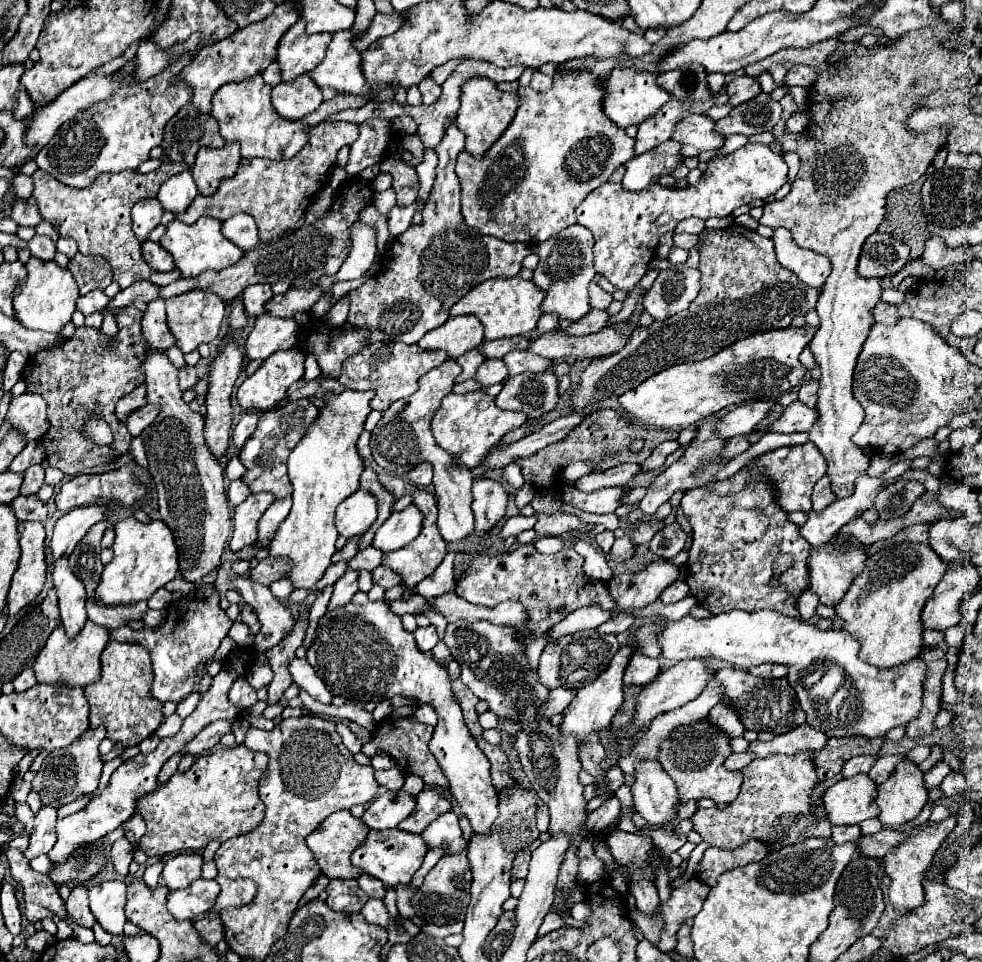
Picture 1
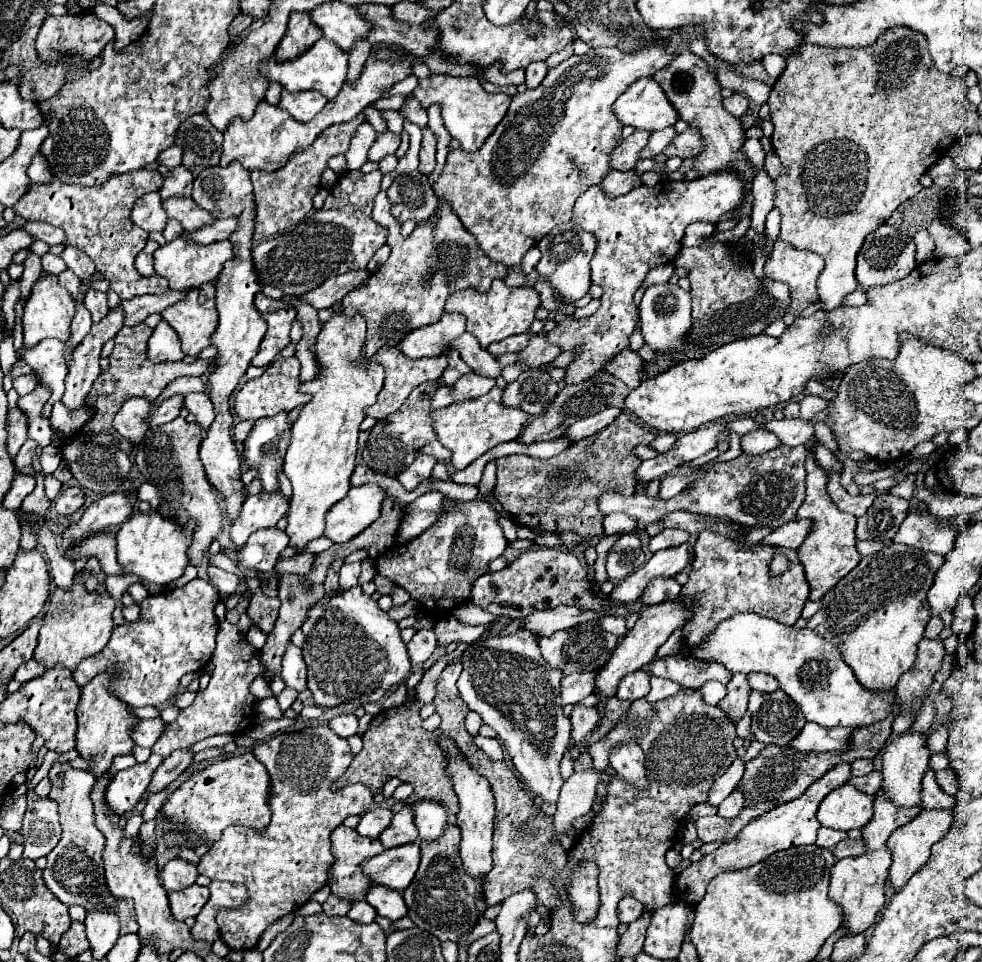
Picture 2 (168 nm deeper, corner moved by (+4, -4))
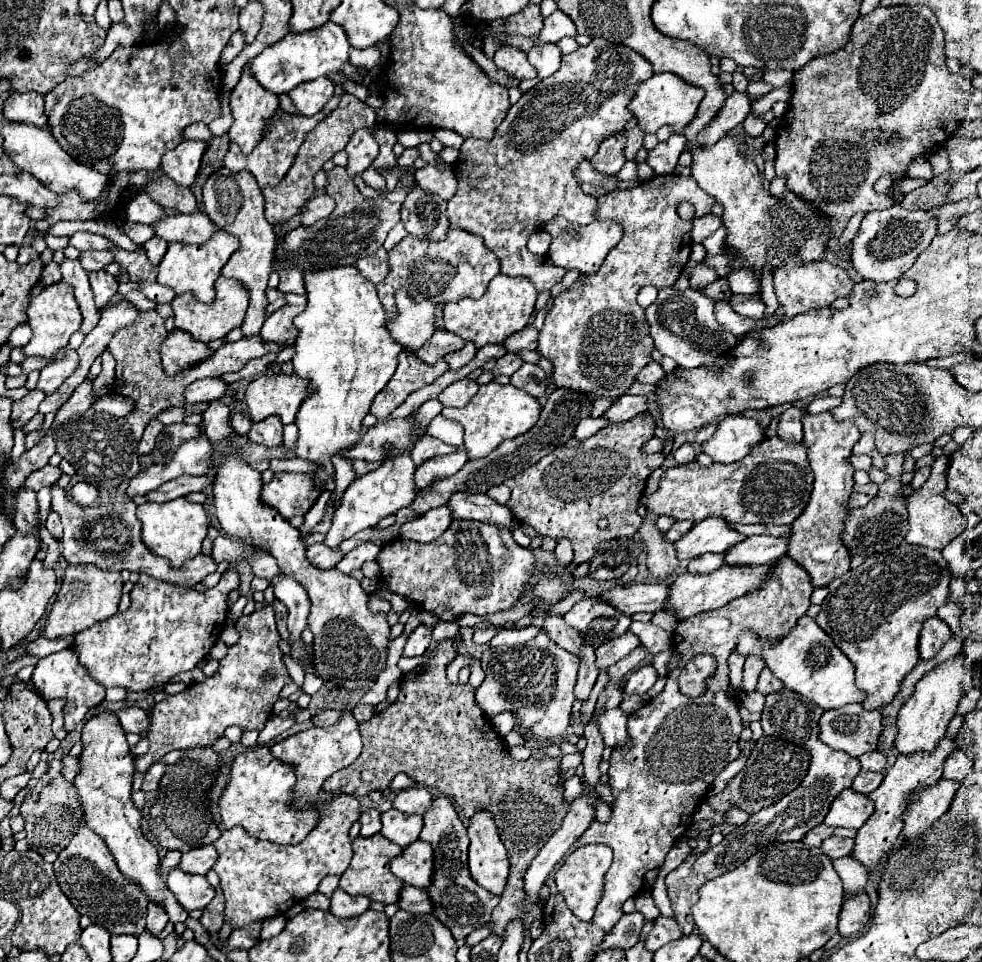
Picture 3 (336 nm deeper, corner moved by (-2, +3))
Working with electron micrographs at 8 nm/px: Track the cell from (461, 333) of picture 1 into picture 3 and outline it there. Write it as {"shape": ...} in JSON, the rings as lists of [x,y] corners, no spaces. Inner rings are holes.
{"shape":[[[404,290],[396,292],[398,318],[388,324],[392,338],[408,350],[422,348],[436,332],[436,304],[424,300],[416,304]]]}

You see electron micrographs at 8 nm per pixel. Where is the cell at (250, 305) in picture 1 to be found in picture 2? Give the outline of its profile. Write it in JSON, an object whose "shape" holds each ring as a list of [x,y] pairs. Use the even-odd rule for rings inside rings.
{"shape":[[[258,293],[256,295],[256,309],[260,313],[270,313],[270,311],[278,311],[284,307],[284,301],[276,301],[276,299],[270,299],[266,297],[264,293]]]}

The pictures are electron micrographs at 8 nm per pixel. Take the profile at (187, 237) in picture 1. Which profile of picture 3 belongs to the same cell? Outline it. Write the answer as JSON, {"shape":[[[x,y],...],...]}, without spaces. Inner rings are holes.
{"shape":[[[220,230],[216,232],[208,242],[200,246],[190,246],[182,242],[172,242],[158,266],[158,280],[160,284],[168,284],[176,294],[192,292],[202,302],[214,300],[214,280],[220,276],[222,266],[228,262],[228,258],[238,250],[236,236]]]}

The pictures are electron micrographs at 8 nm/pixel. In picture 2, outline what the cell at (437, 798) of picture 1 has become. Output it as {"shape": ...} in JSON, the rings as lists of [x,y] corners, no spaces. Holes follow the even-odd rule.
{"shape":[[[404,805],[402,811],[392,817],[390,825],[382,831],[382,835],[378,839],[382,841],[382,845],[386,849],[400,847],[400,845],[406,845],[406,843],[414,843],[418,839],[418,829],[414,825],[412,809],[408,805]]]}

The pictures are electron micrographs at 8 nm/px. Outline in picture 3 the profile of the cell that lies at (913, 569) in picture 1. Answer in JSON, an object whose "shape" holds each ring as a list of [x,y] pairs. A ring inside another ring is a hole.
{"shape":[[[900,544],[892,548],[892,552],[878,552],[876,556],[868,556],[862,566],[848,570],[844,576],[828,584],[830,594],[824,598],[816,622],[856,666],[856,686],[868,694],[868,698],[862,702],[864,708],[882,708],[896,696],[902,678],[920,660],[918,636],[922,624],[924,620],[936,616],[936,610],[946,604],[950,592],[948,584],[950,570],[948,562],[942,558],[942,552],[912,544]]]}

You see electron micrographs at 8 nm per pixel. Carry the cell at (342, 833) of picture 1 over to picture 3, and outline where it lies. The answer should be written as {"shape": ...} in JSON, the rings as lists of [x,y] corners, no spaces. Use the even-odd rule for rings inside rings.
{"shape":[[[374,834],[370,838],[356,836],[352,840],[352,850],[354,850],[354,858],[352,858],[350,866],[346,868],[346,872],[340,876],[340,888],[344,892],[348,892],[350,896],[364,894],[364,896],[370,896],[370,900],[374,900],[374,902],[394,904],[398,900],[402,882],[396,876],[392,876],[388,862],[390,862],[390,858],[402,854],[402,848],[392,844],[390,840],[386,840],[382,834]]]}

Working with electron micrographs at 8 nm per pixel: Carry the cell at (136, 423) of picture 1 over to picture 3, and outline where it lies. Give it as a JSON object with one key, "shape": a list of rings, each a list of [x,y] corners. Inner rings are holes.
{"shape":[[[204,378],[192,382],[186,392],[184,400],[186,404],[198,404],[198,402],[210,402],[216,398],[222,398],[226,392],[226,384],[220,378]]]}

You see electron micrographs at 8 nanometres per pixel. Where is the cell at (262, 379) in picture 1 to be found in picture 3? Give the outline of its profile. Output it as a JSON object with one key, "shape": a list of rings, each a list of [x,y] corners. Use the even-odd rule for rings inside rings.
{"shape":[[[296,374],[260,376],[248,384],[244,400],[254,422],[272,414],[280,416],[282,424],[292,424],[302,400],[308,396],[308,380]]]}

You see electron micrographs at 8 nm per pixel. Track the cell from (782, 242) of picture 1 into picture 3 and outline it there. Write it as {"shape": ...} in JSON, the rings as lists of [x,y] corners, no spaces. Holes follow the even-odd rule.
{"shape":[[[816,260],[812,264],[792,264],[788,268],[778,268],[774,270],[774,288],[778,302],[784,306],[784,314],[788,318],[808,312],[812,308],[824,308],[830,306],[838,296],[848,296],[852,292],[854,282],[850,280],[848,272],[830,262],[830,260]]]}

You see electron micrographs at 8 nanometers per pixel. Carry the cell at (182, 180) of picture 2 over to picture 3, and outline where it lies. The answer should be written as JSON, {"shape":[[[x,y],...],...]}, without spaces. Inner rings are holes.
{"shape":[[[184,140],[180,146],[164,154],[162,172],[180,186],[192,186],[204,150],[206,150],[204,142]]]}

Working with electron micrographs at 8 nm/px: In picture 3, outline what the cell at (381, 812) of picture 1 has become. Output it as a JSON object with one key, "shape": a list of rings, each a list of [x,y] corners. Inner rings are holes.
{"shape":[[[376,808],[364,810],[360,816],[360,824],[362,824],[360,836],[372,836],[372,834],[380,832],[380,810],[376,810]]]}

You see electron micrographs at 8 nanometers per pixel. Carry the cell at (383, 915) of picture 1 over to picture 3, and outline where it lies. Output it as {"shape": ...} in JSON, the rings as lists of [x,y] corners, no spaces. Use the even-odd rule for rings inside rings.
{"shape":[[[336,890],[332,896],[332,914],[338,918],[352,918],[358,914],[364,914],[370,908],[370,900],[366,896],[348,896],[344,890]]]}

